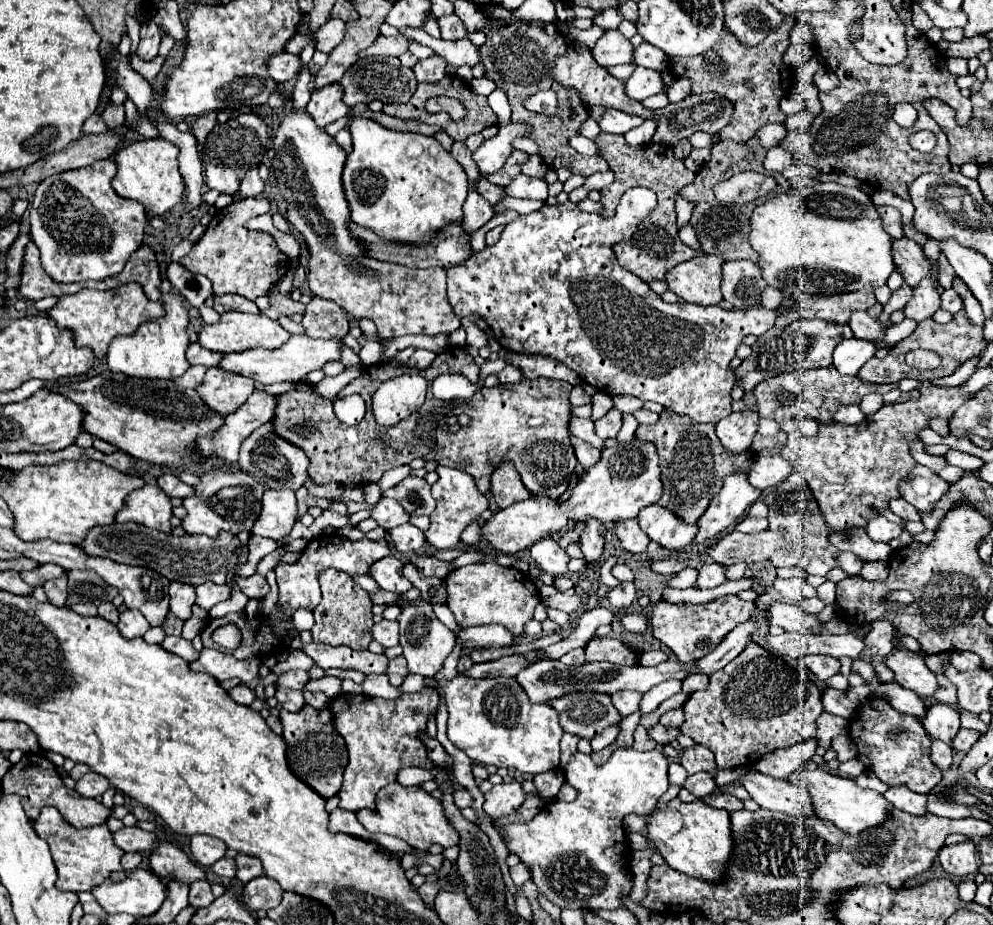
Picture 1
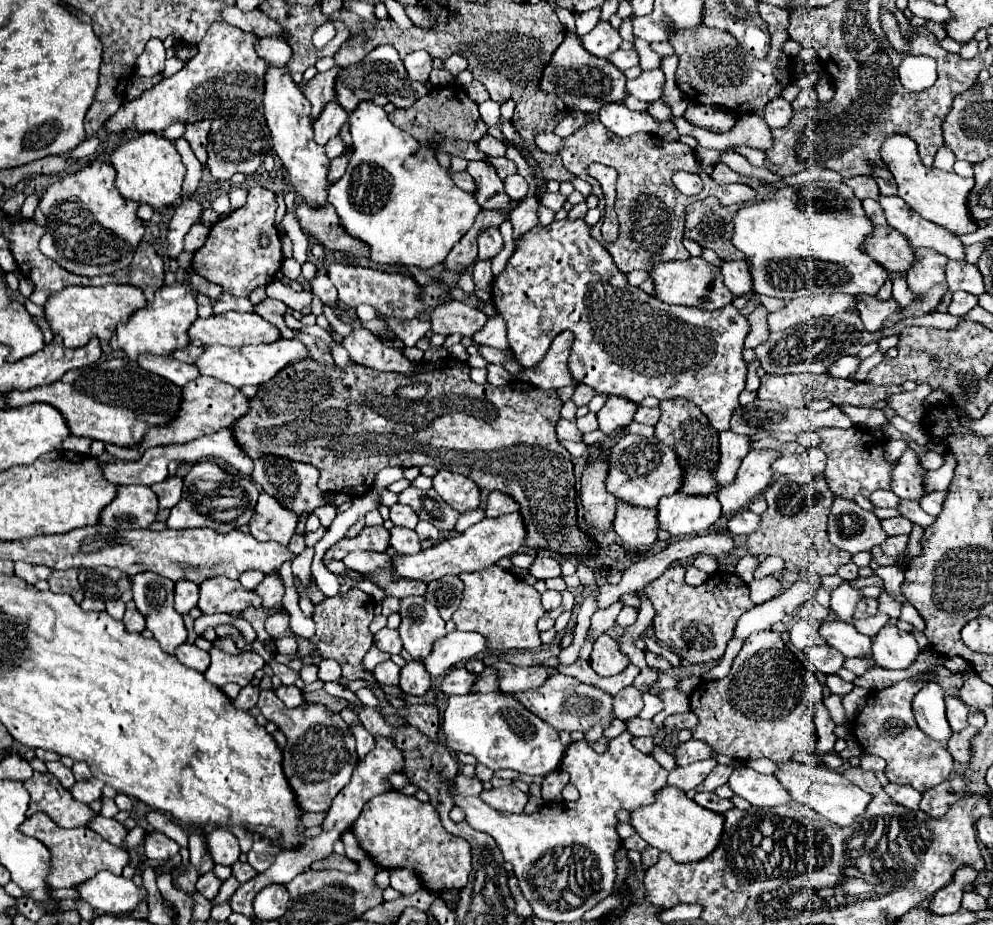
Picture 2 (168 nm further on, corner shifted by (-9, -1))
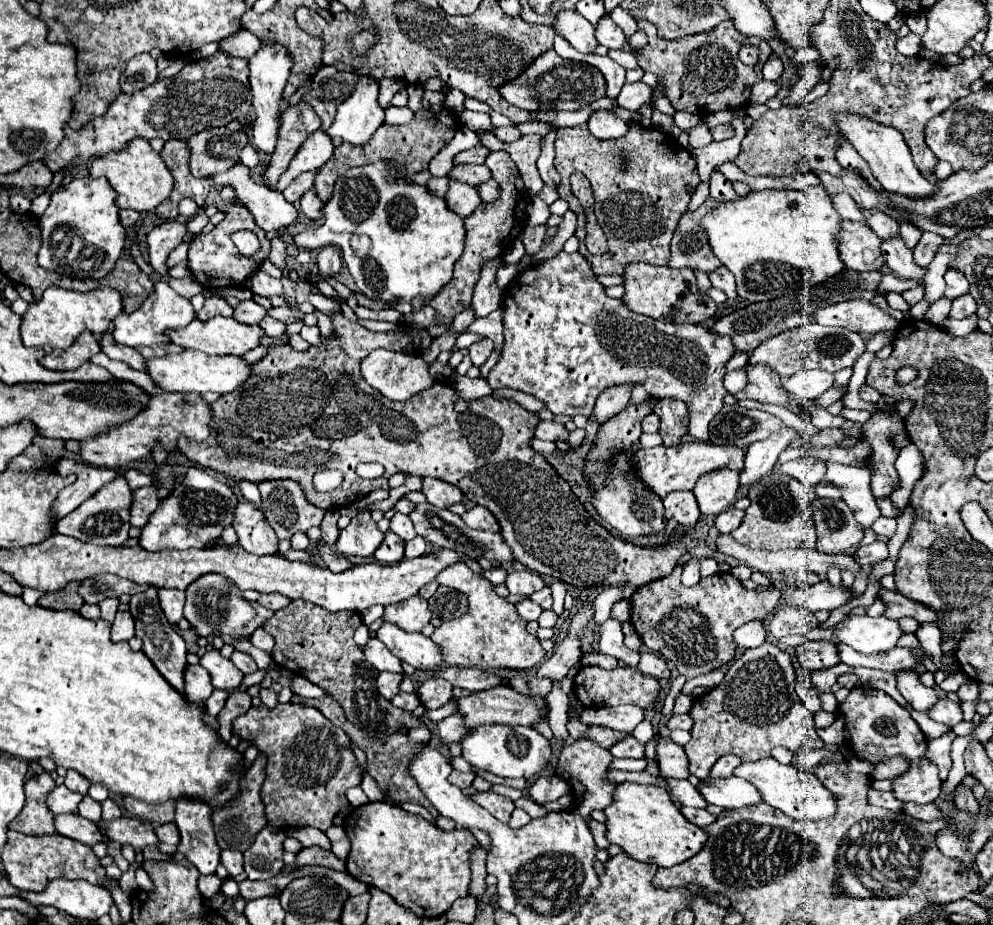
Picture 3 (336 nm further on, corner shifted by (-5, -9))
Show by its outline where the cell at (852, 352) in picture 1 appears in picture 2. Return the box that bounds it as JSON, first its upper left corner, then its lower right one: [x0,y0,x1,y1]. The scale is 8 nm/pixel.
[826,356,860,378]

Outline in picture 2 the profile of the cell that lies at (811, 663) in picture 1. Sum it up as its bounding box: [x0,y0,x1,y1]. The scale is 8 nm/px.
[803,644,844,674]

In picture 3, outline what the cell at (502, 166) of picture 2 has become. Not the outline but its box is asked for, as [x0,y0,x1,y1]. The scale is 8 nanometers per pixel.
[448,164,492,184]

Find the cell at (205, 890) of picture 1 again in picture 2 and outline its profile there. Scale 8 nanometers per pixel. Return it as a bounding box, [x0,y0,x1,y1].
[196,872,222,900]

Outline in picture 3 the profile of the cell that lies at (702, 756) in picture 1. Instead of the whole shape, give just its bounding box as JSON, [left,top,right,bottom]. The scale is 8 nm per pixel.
[656,738,688,778]

